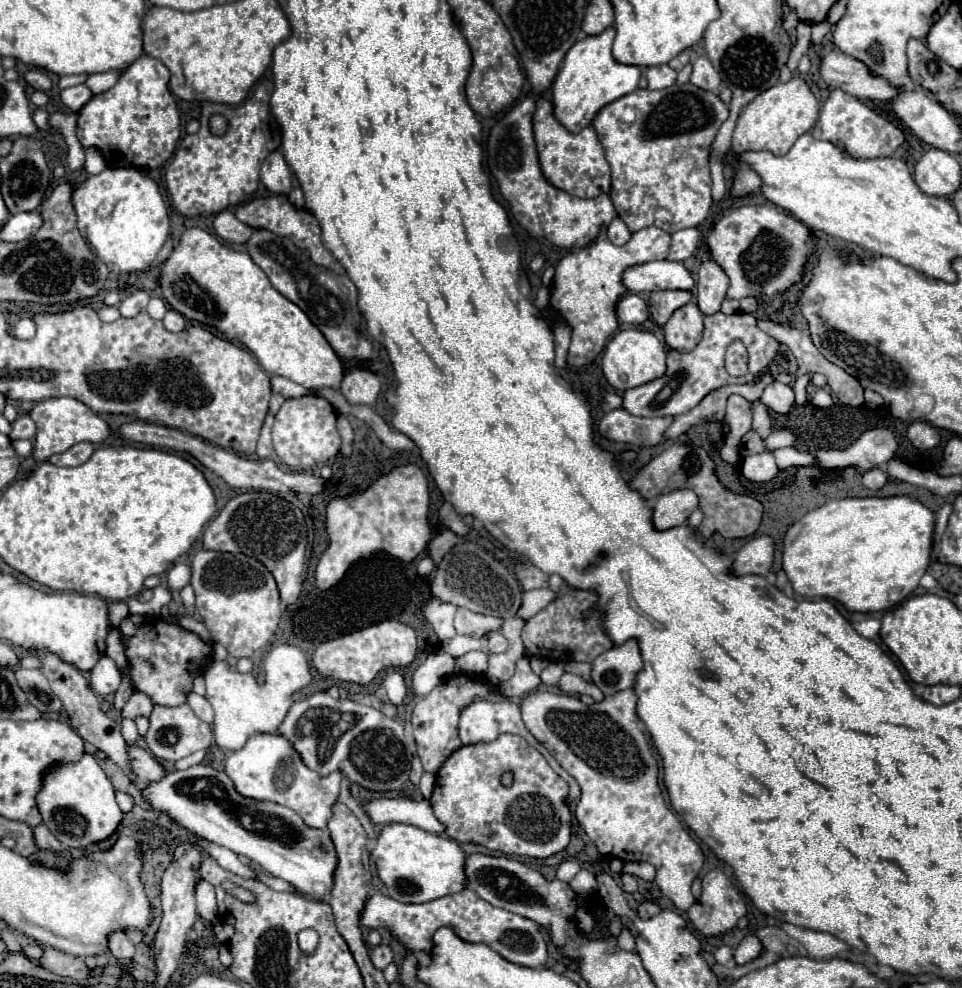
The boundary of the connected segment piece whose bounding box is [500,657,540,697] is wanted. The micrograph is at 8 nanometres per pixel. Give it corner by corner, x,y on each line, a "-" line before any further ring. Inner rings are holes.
522,657
516,661
514,677
500,685
500,693
504,697
524,697
526,693
534,691
536,687
540,687
540,677
532,673
528,659

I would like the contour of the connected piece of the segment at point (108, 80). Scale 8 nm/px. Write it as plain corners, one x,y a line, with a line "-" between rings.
120,69
106,71
106,73
94,73
94,75
90,75
90,77
88,77
86,85
90,87
90,91
92,91
94,95
98,95
98,93
108,91
110,87
114,87
114,83
118,81
118,77
120,77
120,75
122,75
122,71
120,71

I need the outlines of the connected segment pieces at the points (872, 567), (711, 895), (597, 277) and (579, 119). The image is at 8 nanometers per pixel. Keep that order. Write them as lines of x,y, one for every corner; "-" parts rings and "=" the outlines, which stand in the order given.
894,495
894,497
846,497
846,499
834,499
828,501
826,505
808,511
798,523
790,525
790,529
786,531
784,537
784,555
782,555
782,567
788,575
788,579
794,585
796,595
800,597
828,597
828,599
836,599
840,601
846,609
850,611
862,611
862,613
870,613
870,611
886,611
894,605
898,605
902,599
906,599
916,587
920,577
926,573
928,565
930,565
930,553
932,553
932,533
934,533
934,513
922,505
916,499
910,499
906,495
=
716,869
702,879
702,895
690,907
688,917
700,933
720,935
730,931
744,913
746,903
738,889
=
602,227
592,245
566,255
556,265
550,307
558,311
572,327
572,343
568,353
570,365
586,365
594,361
596,355
604,351
608,339
614,335
618,327
616,303
628,291
622,283
622,273
634,265
666,259
668,247
670,247
670,235
658,227
646,227
636,231
632,239
622,247
612,245
606,237
606,227
=
608,27
598,35
588,35
580,39
564,57
564,63
552,85
552,103
556,119
572,133
578,133
582,127
590,125
594,115
608,103
632,93
638,87
642,69
636,65
618,63
612,57
616,29

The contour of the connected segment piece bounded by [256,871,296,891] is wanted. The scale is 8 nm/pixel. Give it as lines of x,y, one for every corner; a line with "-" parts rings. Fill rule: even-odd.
256,871
256,879
258,881
262,881
262,883
266,883
270,889
274,889
274,891
296,891
294,887
290,887
284,879
278,879
278,877
272,877
272,875
268,875
268,873
264,873
264,871

